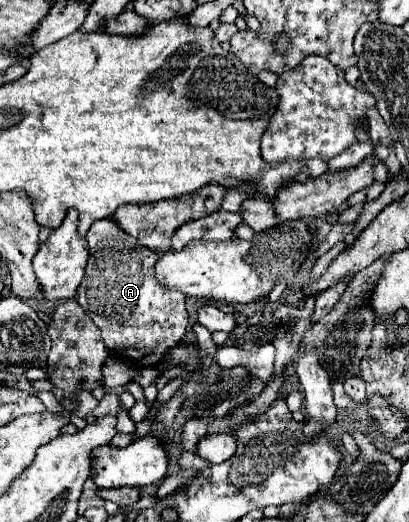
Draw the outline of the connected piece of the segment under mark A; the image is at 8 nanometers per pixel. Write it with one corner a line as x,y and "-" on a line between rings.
97,220
89,232
89,264
77,292
77,302
99,326
107,350
125,356
139,368
157,366
187,332
185,296
161,288
155,278
157,254
125,234
113,220

